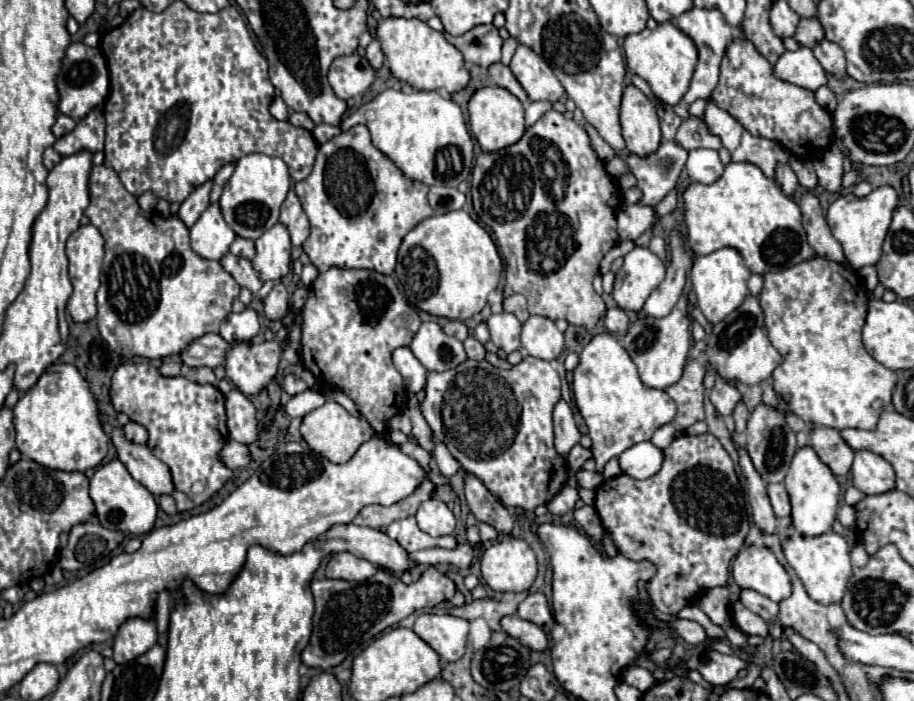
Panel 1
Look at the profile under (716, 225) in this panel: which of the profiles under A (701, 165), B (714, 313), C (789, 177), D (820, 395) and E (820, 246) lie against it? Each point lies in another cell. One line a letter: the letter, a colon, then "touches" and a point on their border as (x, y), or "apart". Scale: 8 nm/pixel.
A: touches (710, 183)
B: touches (736, 250)
C: touches (782, 191)
D: touches (789, 267)
E: touches (804, 229)

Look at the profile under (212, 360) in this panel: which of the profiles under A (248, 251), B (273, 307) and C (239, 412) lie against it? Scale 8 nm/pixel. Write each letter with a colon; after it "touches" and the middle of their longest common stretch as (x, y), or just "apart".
A: apart
B: apart
C: apart

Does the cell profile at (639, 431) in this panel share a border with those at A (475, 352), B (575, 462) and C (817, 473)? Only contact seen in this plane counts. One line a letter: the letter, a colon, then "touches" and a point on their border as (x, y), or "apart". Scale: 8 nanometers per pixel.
A: apart
B: touches (591, 453)
C: apart

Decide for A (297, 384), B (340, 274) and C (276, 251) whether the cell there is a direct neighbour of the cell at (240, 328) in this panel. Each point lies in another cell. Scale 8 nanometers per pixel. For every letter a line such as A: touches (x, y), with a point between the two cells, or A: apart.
A: apart
B: apart
C: apart

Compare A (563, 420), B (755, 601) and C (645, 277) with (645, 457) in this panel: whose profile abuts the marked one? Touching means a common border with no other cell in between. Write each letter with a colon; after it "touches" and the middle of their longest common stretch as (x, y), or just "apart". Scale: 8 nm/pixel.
A: apart
B: apart
C: apart

